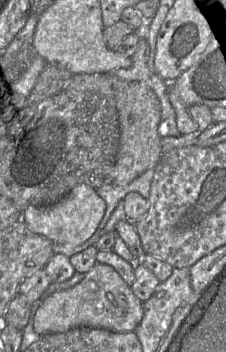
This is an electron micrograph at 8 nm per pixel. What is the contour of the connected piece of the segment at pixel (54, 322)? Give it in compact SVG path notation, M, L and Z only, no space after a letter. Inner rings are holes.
M97 262L91 270L85 273L83 280L74 287L54 292L46 298L34 315L33 328L40 336L63 333L77 327L102 328L117 333L135 332L143 314L143 303L135 296L131 286L122 279L112 266Z

